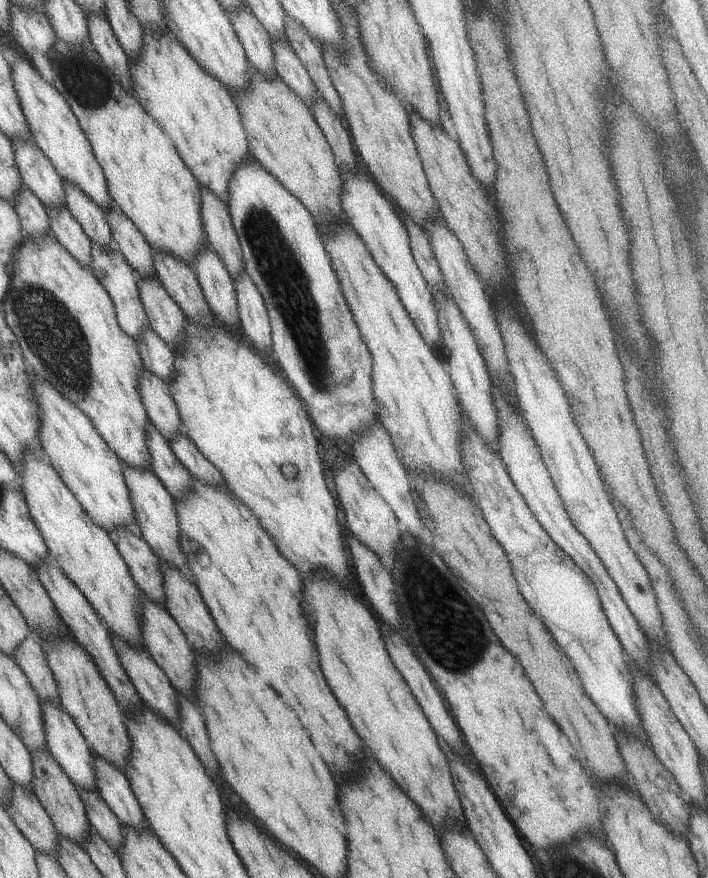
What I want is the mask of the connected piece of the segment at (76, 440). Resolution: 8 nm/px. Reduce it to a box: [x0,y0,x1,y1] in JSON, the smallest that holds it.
[32,376,135,533]

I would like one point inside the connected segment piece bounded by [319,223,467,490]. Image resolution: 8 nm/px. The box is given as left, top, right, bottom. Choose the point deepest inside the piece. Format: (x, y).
(416, 401)

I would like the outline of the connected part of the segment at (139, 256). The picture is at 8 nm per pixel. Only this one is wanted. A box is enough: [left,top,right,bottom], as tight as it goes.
[105,206,154,277]

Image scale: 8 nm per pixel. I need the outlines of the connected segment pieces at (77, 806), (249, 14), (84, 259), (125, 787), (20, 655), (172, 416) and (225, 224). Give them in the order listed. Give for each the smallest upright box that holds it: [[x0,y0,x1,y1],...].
[[30,749,91,846],[229,6,276,77],[46,207,91,268],[93,755,148,829],[12,634,60,705],[137,369,180,440],[200,186,244,280]]

